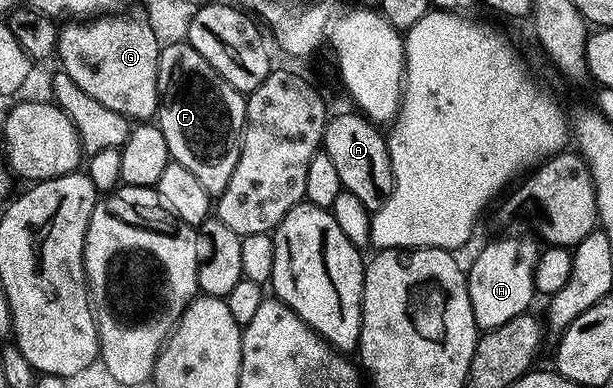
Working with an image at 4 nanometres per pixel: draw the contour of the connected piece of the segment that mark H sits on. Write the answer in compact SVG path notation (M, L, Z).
M534 235L503 236L487 244L475 256L471 268L466 269L469 302L478 327L486 330L505 326L509 318L517 318L528 311L531 299L536 299L535 267L539 261L541 244Z

